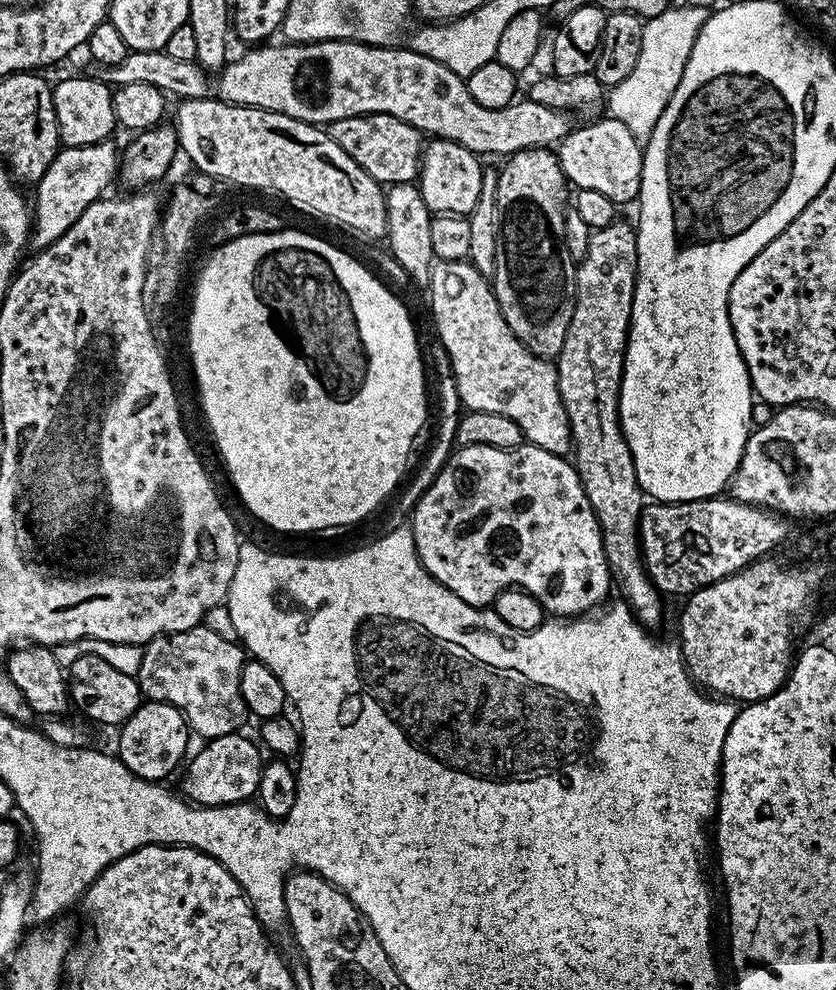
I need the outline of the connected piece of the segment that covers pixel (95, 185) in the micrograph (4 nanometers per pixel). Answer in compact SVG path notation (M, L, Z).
M111 139L90 146L61 147L60 153L50 162L50 170L34 185L36 204L30 208L30 244L33 249L48 248L82 218L86 206L101 199L104 192L114 184L114 173L118 168L118 148Z

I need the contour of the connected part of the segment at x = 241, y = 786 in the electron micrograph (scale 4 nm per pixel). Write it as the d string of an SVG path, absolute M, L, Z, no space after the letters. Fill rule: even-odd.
M239 731L222 734L208 740L205 748L196 752L192 761L187 761L184 772L184 792L191 803L205 808L217 808L223 804L242 804L251 801L259 790L259 779L265 766L265 757L260 757L262 748L255 739L240 736Z

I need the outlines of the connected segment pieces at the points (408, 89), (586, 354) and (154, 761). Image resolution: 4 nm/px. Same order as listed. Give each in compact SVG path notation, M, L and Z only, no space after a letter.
M314 40L310 44L280 42L277 48L264 47L268 46L249 47L244 50L248 52L242 53L237 60L229 59L219 69L215 99L243 108L281 112L317 126L327 126L338 122L338 118L354 118L362 114L390 114L394 118L402 118L402 122L429 137L458 142L458 146L466 146L466 150L481 158L507 158L513 152L527 148L552 148L565 140L574 127L573 121L568 121L571 120L569 113L527 98L517 98L498 110L478 106L478 102L470 98L465 77L454 74L454 70L442 66L442 62L434 62L434 58L426 58L426 54L418 54L407 46L373 46L359 40Z
M623 218L613 220L610 226L598 228L592 232L590 238L590 246L586 250L586 258L582 258L576 266L576 305L574 306L574 318L570 318L570 330L566 330L566 342L562 342L562 350L559 356L555 357L556 365L556 381L558 382L558 390L562 394L562 406L566 406L566 414L570 422L570 430L572 431L572 446L574 449L574 467L576 473L580 475L582 486L586 490L586 498L590 502L590 506L594 510L594 514L598 518L598 526L602 534L602 542L604 543L604 553L608 559L608 571L612 574L615 587L620 587L623 603L628 605L628 609L635 616L639 624L644 625L645 629L656 630L660 623L664 620L664 600L665 597L656 589L654 582L648 577L647 570L644 569L644 555L640 552L640 515L644 513L646 507L646 497L640 491L640 483L636 477L634 470L634 458L630 454L630 446L626 442L626 438L620 429L620 383L622 382L622 374L624 373L624 351L628 345L628 327L630 326L630 314L632 313L632 303L634 302L634 286L636 285L636 267L638 266L638 250L636 249L636 228L628 225Z
M155 702L141 703L140 709L131 718L125 724L119 725L118 732L120 732L118 759L135 776L140 776L143 780L167 781L167 776L176 767L179 769L185 759L184 751L188 748L190 729L188 723L184 721L184 715L174 706Z

